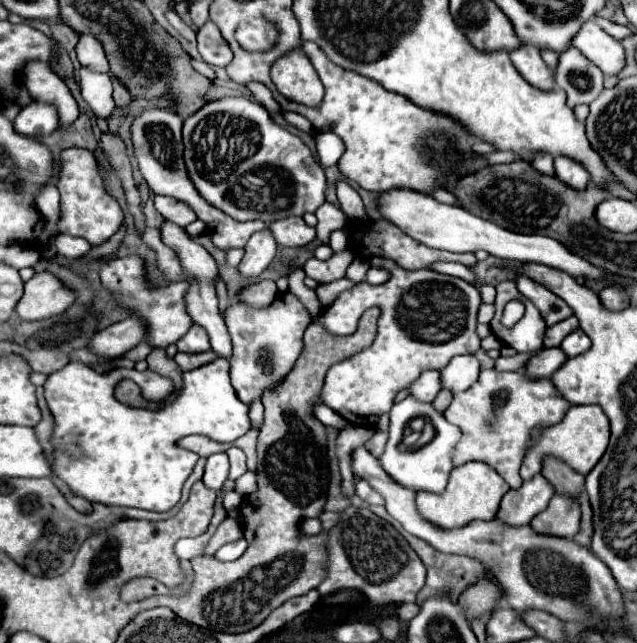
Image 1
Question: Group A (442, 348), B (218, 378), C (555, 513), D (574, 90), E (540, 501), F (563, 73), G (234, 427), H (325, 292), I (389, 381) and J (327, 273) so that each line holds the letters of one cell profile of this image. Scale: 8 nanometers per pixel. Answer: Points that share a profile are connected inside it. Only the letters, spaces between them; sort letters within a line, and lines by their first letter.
A I
B G
C
D F
E
H
J

